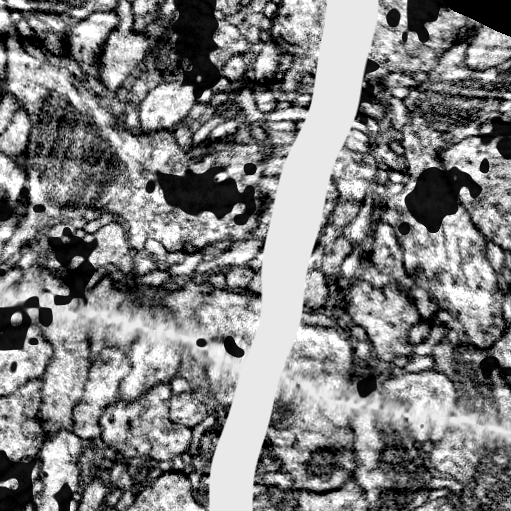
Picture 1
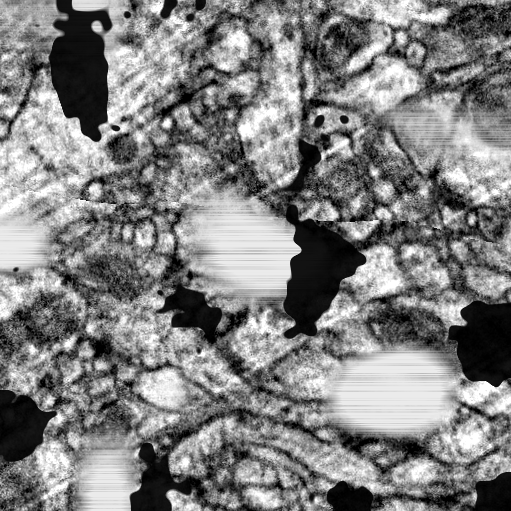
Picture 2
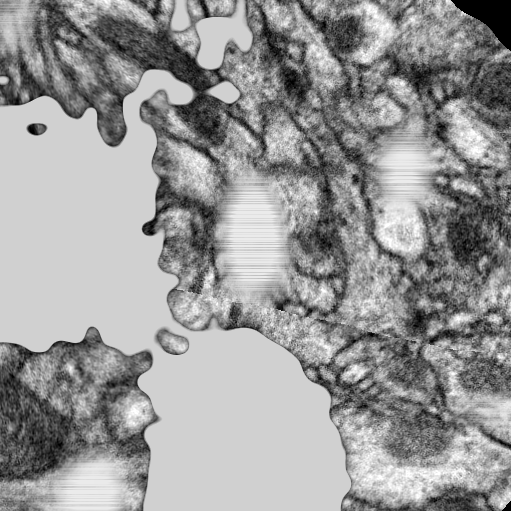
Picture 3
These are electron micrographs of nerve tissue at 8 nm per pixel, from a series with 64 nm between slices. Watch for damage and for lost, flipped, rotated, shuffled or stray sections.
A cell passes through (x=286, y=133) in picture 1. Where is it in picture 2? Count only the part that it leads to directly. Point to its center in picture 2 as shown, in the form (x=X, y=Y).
(x=166, y=245)

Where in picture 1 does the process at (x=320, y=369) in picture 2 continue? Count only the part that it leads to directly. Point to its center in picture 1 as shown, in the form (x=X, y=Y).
(x=107, y=245)

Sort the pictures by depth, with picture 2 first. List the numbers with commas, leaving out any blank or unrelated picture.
2, 3, 1

